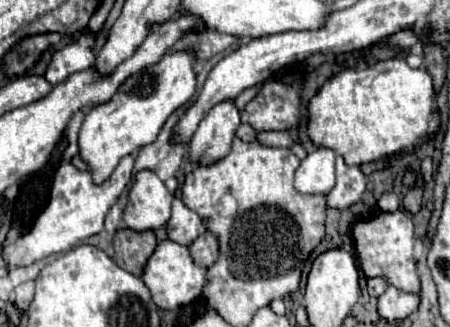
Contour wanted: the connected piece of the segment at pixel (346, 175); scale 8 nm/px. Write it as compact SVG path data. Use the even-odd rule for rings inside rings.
M337 157L335 173L337 173L337 181L327 195L327 205L335 209L347 209L361 199L367 185L367 177L359 167L345 165L341 157Z

